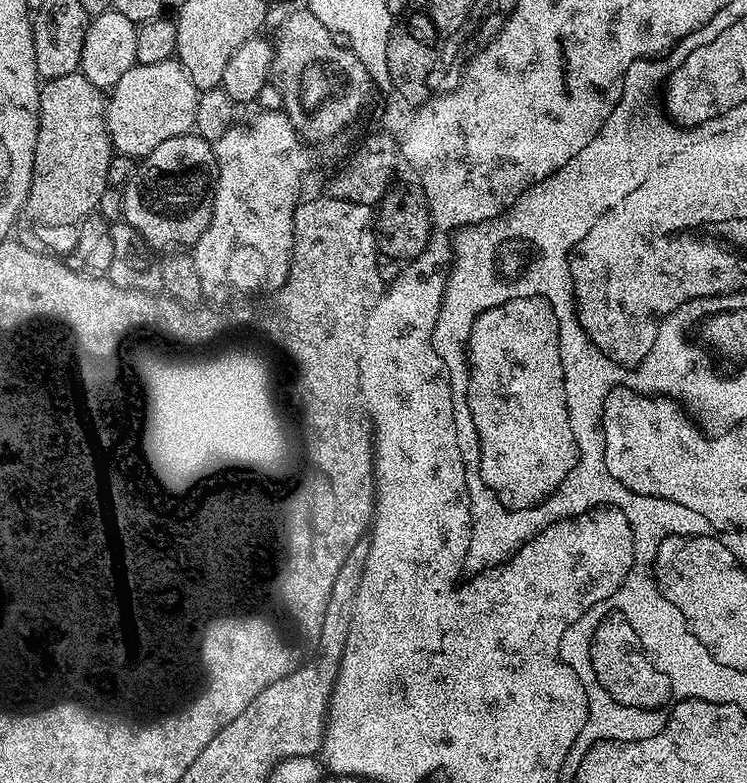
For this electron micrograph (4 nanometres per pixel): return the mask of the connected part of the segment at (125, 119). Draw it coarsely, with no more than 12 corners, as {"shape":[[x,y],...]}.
{"shape":[[180,61],[135,64],[110,89],[108,136],[149,156],[193,131]]}

